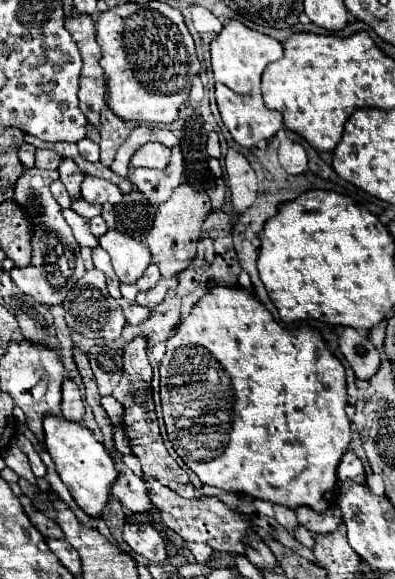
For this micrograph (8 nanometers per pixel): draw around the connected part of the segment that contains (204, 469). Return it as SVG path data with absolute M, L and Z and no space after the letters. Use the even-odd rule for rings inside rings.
M214 285L190 311L186 319L180 321L178 333L166 341L166 355L160 361L160 399L162 399L162 413L164 413L164 425L168 439L178 453L178 457L184 461L184 465L198 475L198 479L204 485L214 485L230 493L242 493L250 495L254 499L264 499L270 503L284 505L288 509L298 507L310 507L316 513L324 513L334 503L334 487L338 481L336 467L342 459L342 455L348 449L348 443L352 439L350 431L350 419L346 415L346 375L342 363L326 349L322 335L317 329L304 326L297 331L282 329L278 325L270 311L248 291L240 287L222 287Z

